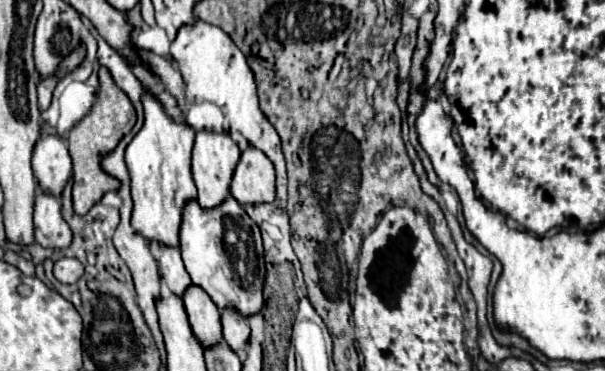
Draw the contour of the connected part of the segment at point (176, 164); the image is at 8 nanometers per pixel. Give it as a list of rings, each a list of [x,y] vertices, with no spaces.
[[[150,89],[142,95],[142,105],[144,125],[126,147],[124,159],[130,173],[130,195],[134,201],[132,225],[148,241],[156,239],[162,245],[178,245],[182,207],[188,199],[196,197],[196,185],[190,173],[190,153],[196,131],[186,123],[178,123]]]

